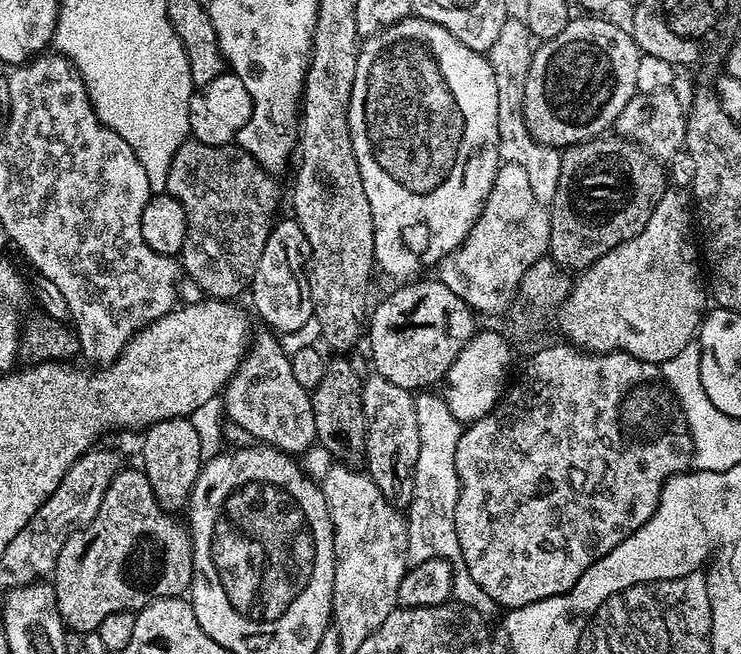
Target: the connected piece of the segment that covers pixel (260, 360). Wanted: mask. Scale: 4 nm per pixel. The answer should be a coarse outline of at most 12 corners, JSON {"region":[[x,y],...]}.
{"region":[[271,331],[255,333],[223,415],[289,454],[317,443],[312,397]]}

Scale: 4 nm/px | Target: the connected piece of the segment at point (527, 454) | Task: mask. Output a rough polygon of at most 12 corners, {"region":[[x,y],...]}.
{"region":[[540,348],[458,438],[466,570],[501,609],[566,594],[689,471],[636,448],[659,367]]}

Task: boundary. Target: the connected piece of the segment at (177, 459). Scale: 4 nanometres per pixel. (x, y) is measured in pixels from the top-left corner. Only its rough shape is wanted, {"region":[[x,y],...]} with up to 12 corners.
{"region":[[188,418],[143,433],[142,471],[165,512],[187,505],[202,467]]}

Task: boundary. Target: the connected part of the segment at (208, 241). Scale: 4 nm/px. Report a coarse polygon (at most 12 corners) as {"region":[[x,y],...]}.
{"region":[[185,140],[167,195],[186,210],[183,271],[247,293],[280,200],[229,142]]}

